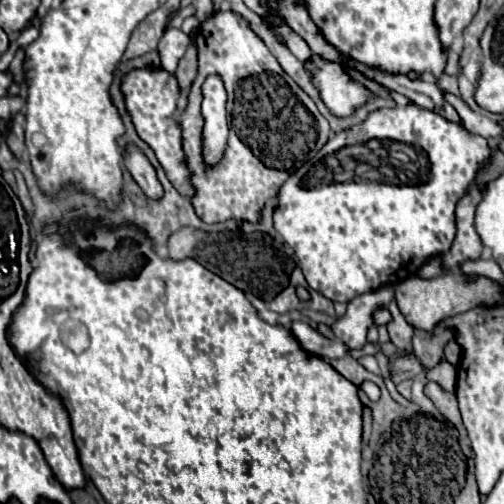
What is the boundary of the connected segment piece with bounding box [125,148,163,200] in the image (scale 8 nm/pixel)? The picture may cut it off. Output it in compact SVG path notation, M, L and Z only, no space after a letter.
M137 148L129 150L125 166L131 172L131 176L135 178L135 182L141 186L141 190L145 192L147 198L151 198L151 200L161 200L163 198L163 186L157 180L155 168L149 164L149 160Z

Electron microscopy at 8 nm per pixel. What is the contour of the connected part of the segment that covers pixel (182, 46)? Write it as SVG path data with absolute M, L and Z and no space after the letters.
M179 28L165 30L165 34L163 34L163 38L157 46L157 52L159 52L159 58L161 58L161 70L173 74L177 70L179 58L185 54L189 42L191 40L183 30L179 30Z

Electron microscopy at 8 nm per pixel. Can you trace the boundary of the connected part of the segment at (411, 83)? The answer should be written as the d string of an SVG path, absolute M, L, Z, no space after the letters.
M345 60L345 64L359 68L367 78L373 78L373 80L377 80L379 84L385 84L385 86L389 86L391 90L395 90L395 92L399 92L399 94L411 98L411 100L413 100L415 104L419 104L421 108L433 110L433 112L441 114L443 118L447 118L447 120L451 120L451 122L463 126L463 120L461 120L461 116L457 114L457 110L455 110L451 104L447 104L447 102L443 100L443 94L439 92L439 86L433 84L431 80L411 80L411 78L407 78L407 76L401 76L401 74L391 76L391 74L381 72L381 70L373 70L373 68L361 66L361 64L357 64L357 62L347 62L347 60Z

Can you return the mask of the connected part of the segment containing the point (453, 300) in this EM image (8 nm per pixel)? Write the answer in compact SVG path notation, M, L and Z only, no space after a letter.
M451 272L439 274L429 280L421 276L411 276L395 286L395 300L399 304L399 310L409 318L413 328L427 330L427 332L431 332L437 326L437 322L441 322L441 318L467 312L473 306L497 302L497 298L499 298L497 282L485 276L471 278L467 274L451 274Z

